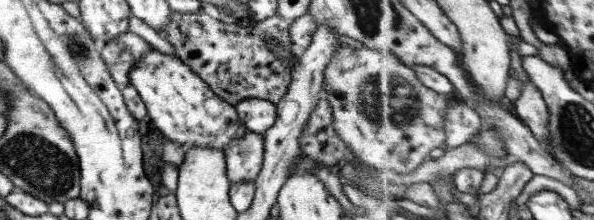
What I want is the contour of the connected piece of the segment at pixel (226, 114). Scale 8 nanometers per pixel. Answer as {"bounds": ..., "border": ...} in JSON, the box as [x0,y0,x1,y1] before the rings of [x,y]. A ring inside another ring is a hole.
{"bounds":[128,48,249,151],"border":[[[152,48],[137,60],[133,68],[130,68],[128,80],[145,103],[151,123],[162,132],[166,140],[178,142],[184,147],[208,146],[211,149],[224,151],[225,147],[230,145],[230,140],[240,138],[244,132],[249,131],[239,119],[235,106],[217,97],[199,75],[177,56],[167,55]]]}

